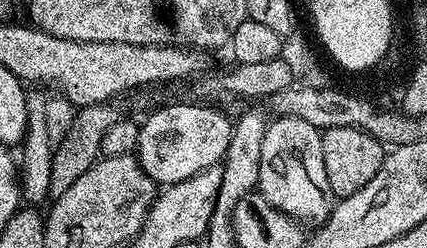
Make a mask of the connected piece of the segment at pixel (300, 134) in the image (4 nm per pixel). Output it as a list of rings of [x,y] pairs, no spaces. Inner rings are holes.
[[[276,117],[268,125],[265,140],[261,140],[261,168],[259,169],[258,193],[269,200],[281,212],[300,223],[315,222],[322,224],[331,215],[333,195],[329,186],[329,176],[325,176],[325,156],[323,155],[323,136],[313,124],[305,124],[305,120],[297,118]]]

